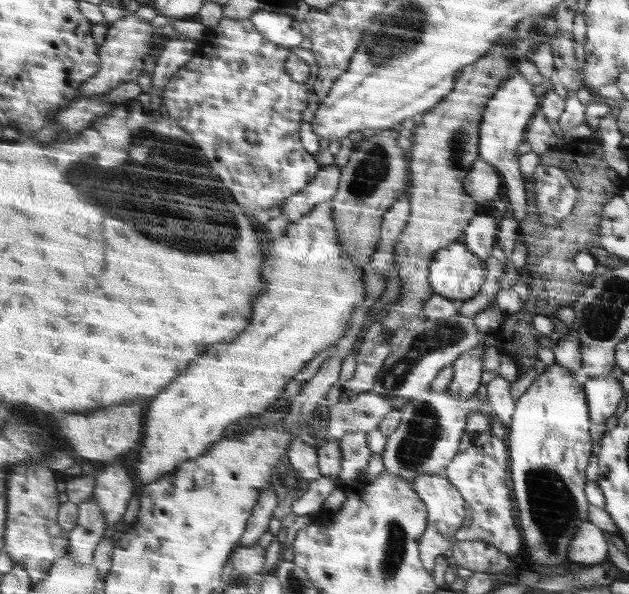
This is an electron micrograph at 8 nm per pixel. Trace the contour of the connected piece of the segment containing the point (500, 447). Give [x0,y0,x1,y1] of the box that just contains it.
[443,430,523,557]

